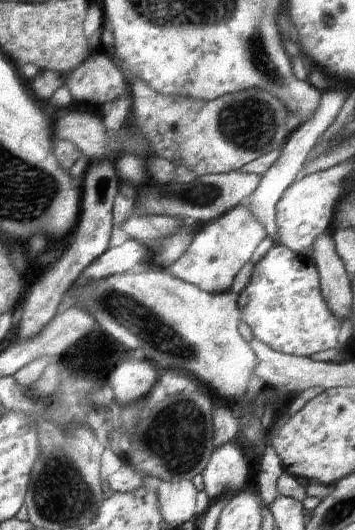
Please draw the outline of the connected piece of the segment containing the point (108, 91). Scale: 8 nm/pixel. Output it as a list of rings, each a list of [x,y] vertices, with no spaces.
[[[101,49],[96,53],[91,52],[87,58],[89,61],[85,61],[77,73],[67,74],[64,84],[75,101],[109,107],[119,97],[129,98],[129,83],[123,79],[109,53]]]

